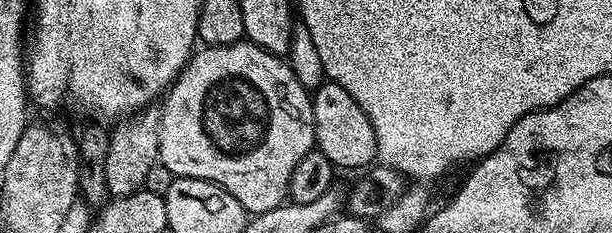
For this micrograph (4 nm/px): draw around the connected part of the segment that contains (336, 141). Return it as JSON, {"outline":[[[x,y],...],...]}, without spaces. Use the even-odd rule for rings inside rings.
{"outline":[[[325,81],[319,88],[311,92],[312,112],[314,113],[314,129],[316,130],[315,150],[326,153],[333,167],[365,167],[371,168],[377,162],[376,138],[374,125],[370,125],[370,117],[362,113],[362,105],[342,89],[342,85]]]}

